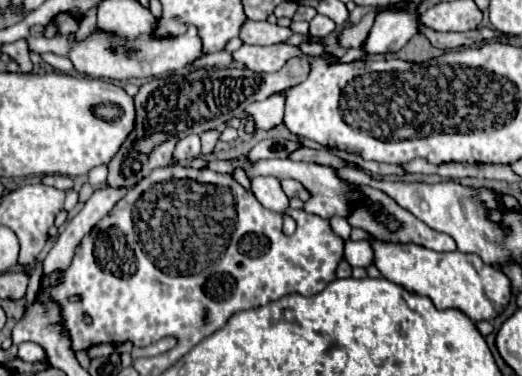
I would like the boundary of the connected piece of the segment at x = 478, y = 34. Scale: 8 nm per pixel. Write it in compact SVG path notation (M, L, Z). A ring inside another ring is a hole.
M420 24L420 34L424 34L432 46L442 48L442 50L452 50L452 48L460 48L460 46L472 46L476 42L484 42L484 40L492 40L492 38L500 38L502 34L490 28L476 28L470 32L436 32L424 24Z

